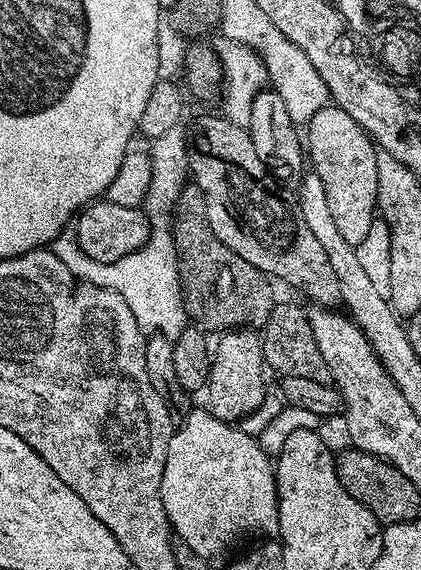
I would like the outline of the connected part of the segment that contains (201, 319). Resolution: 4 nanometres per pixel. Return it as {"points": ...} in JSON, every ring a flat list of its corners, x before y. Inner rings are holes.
{"points":[[191,181,184,185,176,199,176,212,173,215,171,212,170,215,170,230,180,262,180,286,184,293,185,316,208,333,223,333,262,325,270,317,274,306,273,284,269,276,250,265,250,261,242,261,238,253,226,249,226,245,222,245,218,237,214,237,202,189,198,189,198,185]]}

